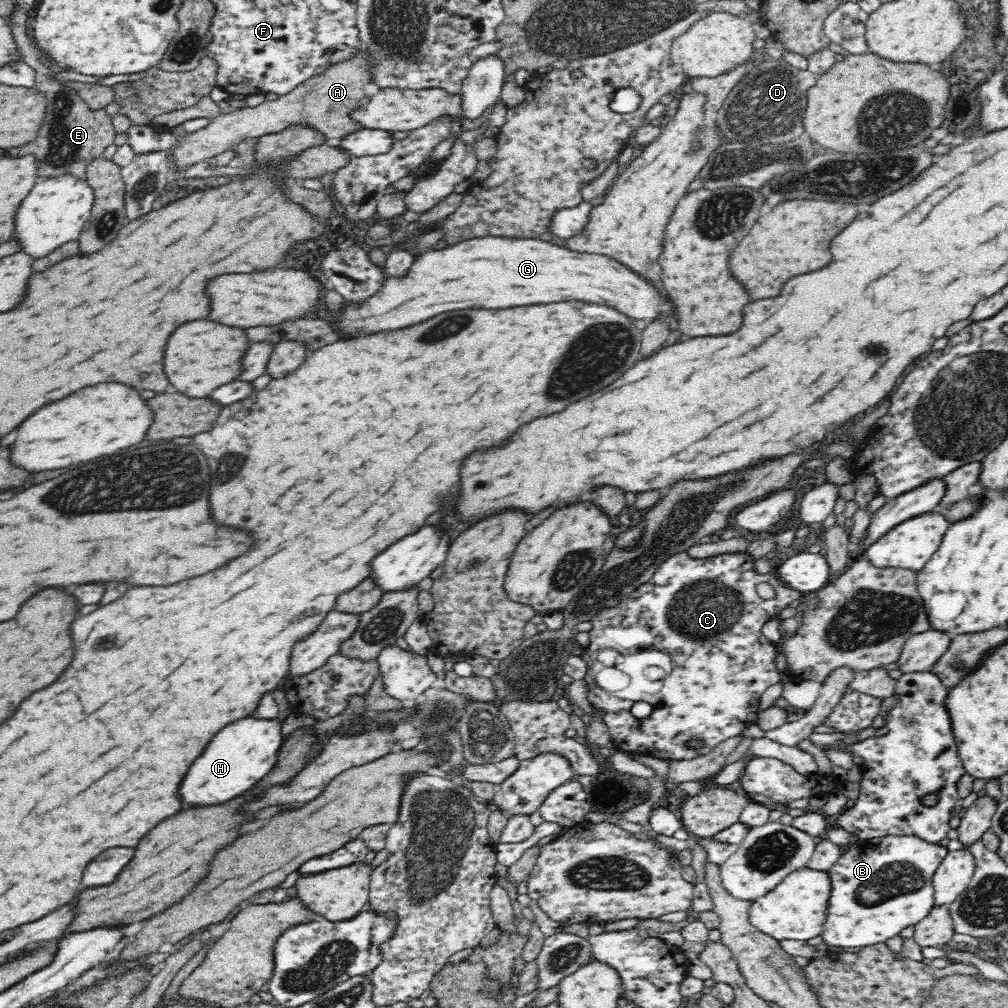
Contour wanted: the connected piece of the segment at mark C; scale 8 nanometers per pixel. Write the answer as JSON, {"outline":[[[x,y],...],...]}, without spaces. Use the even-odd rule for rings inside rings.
{"outline":[[[688,551],[679,552],[678,554],[669,556],[662,564],[659,564],[648,582],[637,586],[629,595],[620,599],[616,606],[610,608],[604,607],[600,612],[597,612],[593,617],[589,618],[592,628],[589,630],[589,643],[581,655],[582,660],[590,660],[590,655],[594,654],[594,651],[598,650],[598,648],[612,648],[612,650],[625,654],[628,652],[636,652],[640,650],[640,648],[654,647],[667,652],[670,655],[670,660],[673,661],[673,672],[670,672],[670,675],[666,676],[665,686],[658,694],[647,696],[646,701],[652,705],[653,709],[650,715],[644,718],[637,718],[630,711],[632,710],[632,705],[635,703],[634,701],[615,697],[612,693],[598,687],[597,684],[588,684],[588,700],[595,710],[601,712],[603,723],[608,727],[612,741],[614,741],[616,748],[620,751],[641,753],[654,756],[654,758],[662,758],[662,760],[666,761],[696,758],[697,756],[702,756],[710,752],[719,742],[742,733],[744,728],[754,722],[756,716],[758,716],[760,696],[762,696],[766,688],[777,683],[781,678],[781,674],[778,674],[774,667],[774,657],[776,656],[775,643],[764,636],[762,626],[764,626],[766,622],[776,619],[782,610],[786,610],[786,608],[788,608],[794,600],[798,600],[802,594],[797,590],[788,588],[778,579],[778,576],[772,573],[758,573],[758,571],[756,571],[756,564],[754,563],[756,560],[757,559],[747,551],[724,553],[718,556],[710,556],[710,558],[692,558]],[[760,582],[769,582],[773,586],[776,592],[775,599],[764,600],[758,597],[756,594],[756,585],[760,584]],[[692,740],[699,740],[699,745],[692,747],[692,745],[690,745]]]}

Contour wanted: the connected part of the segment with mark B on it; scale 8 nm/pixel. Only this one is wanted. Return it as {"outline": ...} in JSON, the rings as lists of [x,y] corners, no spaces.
{"outline":[[[888,835],[876,837],[868,840],[862,840],[852,846],[844,849],[842,854],[838,857],[837,863],[828,871],[829,878],[831,881],[831,896],[829,900],[829,906],[827,908],[827,920],[825,921],[823,932],[821,936],[824,938],[824,943],[835,947],[846,947],[846,948],[864,948],[884,943],[887,940],[896,936],[908,928],[908,926],[916,926],[918,922],[925,920],[926,916],[930,915],[930,912],[935,908],[935,889],[933,884],[934,876],[938,870],[938,866],[944,860],[949,850],[940,845],[939,843],[932,844],[926,840],[918,838],[914,835]]]}

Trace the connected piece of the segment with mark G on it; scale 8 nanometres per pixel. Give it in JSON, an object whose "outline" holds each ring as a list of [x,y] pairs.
{"outline":[[[474,238],[462,244],[454,244],[446,250],[428,251],[414,260],[408,274],[403,278],[388,278],[382,288],[360,304],[349,304],[337,323],[330,322],[336,329],[342,329],[346,339],[349,336],[372,334],[380,330],[396,330],[404,326],[418,324],[428,320],[440,312],[462,310],[462,308],[512,308],[512,306],[528,306],[528,304],[552,304],[558,300],[582,300],[586,304],[603,304],[624,314],[632,320],[656,322],[660,318],[676,318],[674,302],[662,294],[650,280],[642,278],[630,267],[618,260],[601,254],[576,252],[542,239],[524,238]]]}

